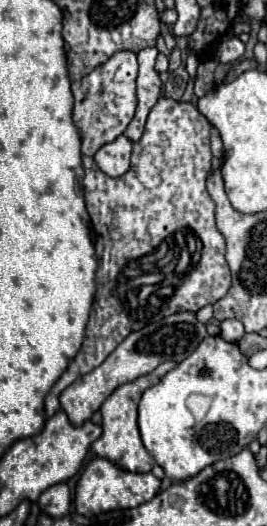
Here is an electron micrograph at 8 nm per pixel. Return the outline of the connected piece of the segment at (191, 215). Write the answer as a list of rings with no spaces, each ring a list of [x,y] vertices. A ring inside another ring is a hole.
[[[159,97],[159,101],[157,101],[157,103],[153,105],[153,109],[149,111],[149,117],[147,117],[147,123],[145,123],[143,137],[141,137],[137,143],[133,143],[131,167],[129,167],[129,171],[127,171],[125,175],[121,175],[121,177],[109,177],[109,175],[105,175],[105,173],[95,165],[95,161],[93,161],[91,157],[83,157],[83,169],[85,169],[85,177],[83,177],[83,193],[85,193],[87,211],[89,211],[89,215],[91,215],[91,223],[93,223],[93,231],[95,231],[95,253],[97,253],[97,263],[99,263],[99,269],[97,269],[97,295],[95,295],[93,309],[91,309],[91,317],[89,317],[89,323],[87,323],[87,333],[85,333],[83,347],[81,347],[81,351],[71,359],[67,371],[57,379],[57,383],[51,387],[51,391],[49,391],[47,399],[45,399],[45,411],[47,411],[47,417],[51,417],[51,415],[59,409],[59,395],[61,395],[61,391],[63,391],[65,387],[69,387],[69,385],[71,385],[75,379],[79,379],[81,375],[85,375],[85,373],[93,371],[95,367],[99,367],[99,365],[105,361],[105,357],[107,357],[107,355],[109,355],[109,353],[111,353],[111,351],[113,351],[113,349],[115,349],[115,347],[117,347],[117,345],[129,335],[129,333],[139,331],[139,329],[143,329],[145,325],[155,323],[155,321],[161,321],[163,317],[173,315],[173,313],[179,313],[179,311],[199,311],[201,307],[219,301],[219,299],[229,291],[229,287],[231,287],[231,273],[229,273],[229,267],[227,267],[227,261],[225,261],[225,239],[223,239],[223,235],[219,233],[219,229],[215,227],[215,203],[213,203],[213,199],[209,197],[207,187],[205,187],[205,179],[207,179],[207,173],[209,173],[209,169],[211,169],[211,157],[213,157],[213,155],[211,155],[211,143],[209,143],[209,121],[199,113],[199,109],[197,109],[193,103],[173,101],[173,99],[167,99],[167,97]],[[183,229],[191,231],[191,233],[203,243],[203,247],[201,247],[201,251],[199,251],[199,261],[193,261],[193,257],[191,257],[189,273],[185,271],[185,275],[183,275],[183,289],[157,289],[153,295],[149,295],[149,299],[139,299],[139,289],[133,289],[133,287],[131,287],[133,283],[129,283],[129,281],[125,279],[123,271],[129,273],[129,263],[131,263],[131,261],[137,261],[137,259],[141,259],[141,257],[145,257],[145,255],[155,253],[155,251],[161,247],[163,241],[167,241],[169,237],[173,237],[175,233],[179,233],[179,231],[183,231]]]

